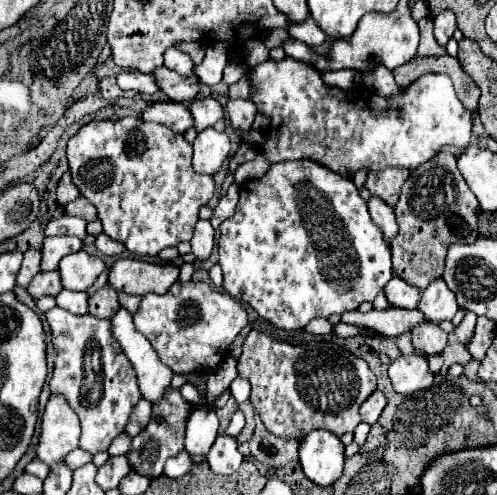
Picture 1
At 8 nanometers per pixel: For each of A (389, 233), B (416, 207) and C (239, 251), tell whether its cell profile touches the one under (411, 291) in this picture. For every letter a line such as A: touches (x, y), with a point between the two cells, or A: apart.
A: apart
B: touches (408, 281)
C: touches (387, 282)

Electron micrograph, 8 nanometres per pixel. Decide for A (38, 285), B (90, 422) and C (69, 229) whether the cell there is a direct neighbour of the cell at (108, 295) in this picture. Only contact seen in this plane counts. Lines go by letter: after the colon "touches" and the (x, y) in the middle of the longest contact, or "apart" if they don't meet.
A: apart
B: touches (97, 317)
C: apart

